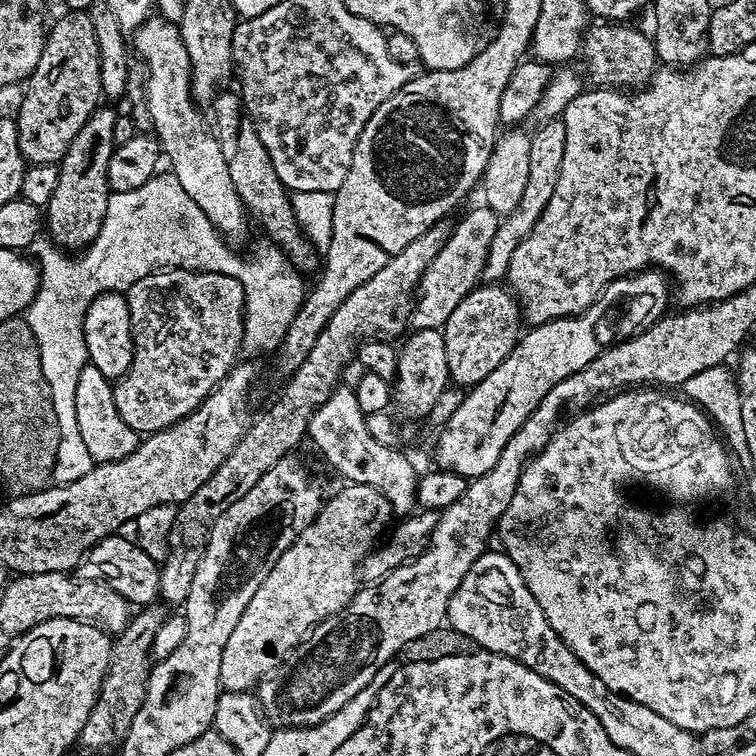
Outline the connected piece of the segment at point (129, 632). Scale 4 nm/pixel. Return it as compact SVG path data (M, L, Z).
M159 606L141 607L128 621L128 627L111 641L112 652L109 655L109 666L101 683L100 693L94 702L86 724L82 726L79 743L88 748L112 748L123 745L124 736L134 722L134 714L142 710L142 702L148 689L148 673L152 643L164 624L164 612Z

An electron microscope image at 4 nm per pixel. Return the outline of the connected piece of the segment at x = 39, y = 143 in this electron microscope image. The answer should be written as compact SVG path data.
M68 10L65 13L65 16L60 16L53 22L52 29L50 27L47 29L44 49L38 58L38 66L32 71L27 81L28 89L20 100L20 109L14 112L18 146L29 165L59 165L70 142L74 142L74 134L82 130L82 126L91 118L102 100L98 40L94 36L94 25L90 22L87 11Z

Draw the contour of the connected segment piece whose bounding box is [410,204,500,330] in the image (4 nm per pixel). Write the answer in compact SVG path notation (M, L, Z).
M478 204L468 211L460 222L449 231L448 240L443 244L434 261L426 268L417 288L414 309L410 317L413 329L441 329L446 318L454 312L462 298L472 291L483 277L485 262L488 260L490 242L497 233L500 221L496 213L485 204Z

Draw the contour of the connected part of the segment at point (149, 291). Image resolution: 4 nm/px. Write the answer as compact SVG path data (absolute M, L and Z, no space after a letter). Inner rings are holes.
M169 268L167 270L151 272L146 278L134 282L134 286L128 288L126 297L130 318L132 319L133 361L130 362L129 369L126 370L124 376L113 383L114 406L118 406L118 414L122 414L122 422L126 422L126 426L130 426L130 430L141 434L151 434L160 432L163 428L169 428L171 424L177 424L184 416L189 416L219 386L225 375L232 371L237 363L240 340L243 338L245 313L244 287L241 281L232 274L195 272L192 269Z

